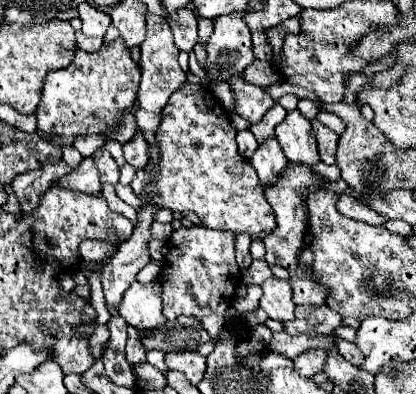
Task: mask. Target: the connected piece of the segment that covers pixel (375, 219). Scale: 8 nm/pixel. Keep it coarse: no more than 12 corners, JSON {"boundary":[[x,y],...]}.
{"boundary":[[340,194],[336,208],[352,220],[370,226],[386,222],[382,214]]}

